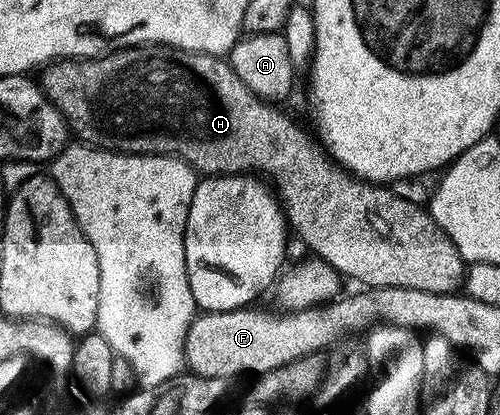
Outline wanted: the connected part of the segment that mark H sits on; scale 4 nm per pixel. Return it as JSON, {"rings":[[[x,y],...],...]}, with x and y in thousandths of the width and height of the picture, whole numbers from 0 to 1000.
{"rings":[[[302,104],[298,108],[254,108],[250,113],[238,113],[234,118],[222,118],[218,128],[206,128],[200,137],[150,137],[146,142],[118,142],[106,152],[94,154],[90,164],[82,169],[84,176],[84,195],[80,193],[80,212],[86,224],[90,224],[92,234],[102,243],[102,248],[112,258],[112,267],[120,267],[120,277],[128,284],[134,296],[138,318],[142,323],[148,320],[158,342],[170,345],[182,354],[194,354],[200,359],[218,359],[232,369],[282,369],[286,373],[322,373],[326,378],[356,378],[364,388],[376,390],[376,395],[398,419],[404,422],[480,422],[490,412],[516,412],[508,407],[520,407],[528,417],[536,417],[540,422],[538,434],[544,439],[546,453],[552,458],[554,472],[560,477],[560,492],[572,516],[572,530],[576,535],[578,549],[584,554],[586,569],[588,561],[598,571],[600,578],[606,581],[608,588],[620,598],[618,607],[626,612],[630,619],[642,622],[644,629],[652,629],[662,639],[662,643],[686,667],[702,667],[708,677],[726,677],[722,682],[732,692],[752,692],[752,694],[776,694],[776,692],[808,692],[810,696],[820,699],[840,699],[840,701],[856,701],[858,708],[910,708],[928,684],[930,684],[930,651],[932,651],[932,631],[926,619],[920,614],[916,605],[912,605],[912,590],[904,586],[900,573],[896,573],[894,561],[880,547],[876,537],[868,528],[864,528],[858,506],[844,496],[840,499],[832,487],[812,477],[802,475],[796,465],[786,465],[786,453],[774,451],[764,441],[742,441],[726,429],[708,424],[706,417],[684,405],[682,398],[676,395],[674,388],[662,383],[650,357],[642,347],[632,345],[630,333],[610,320],[608,313],[602,311],[600,304],[594,301],[592,294],[586,292],[584,284],[578,282],[572,272],[562,272],[558,255],[554,251],[542,248],[538,243],[526,243],[524,236],[514,234],[504,219],[496,219],[496,210],[488,210],[488,200],[480,200],[480,181],[472,181],[472,171],[464,171],[464,161],[460,159],[458,145],[446,142],[442,135],[424,130],[424,128],[394,128],[392,123],[384,123],[382,118],[362,118],[360,113],[352,113],[350,108],[318,108],[314,104]]]}

